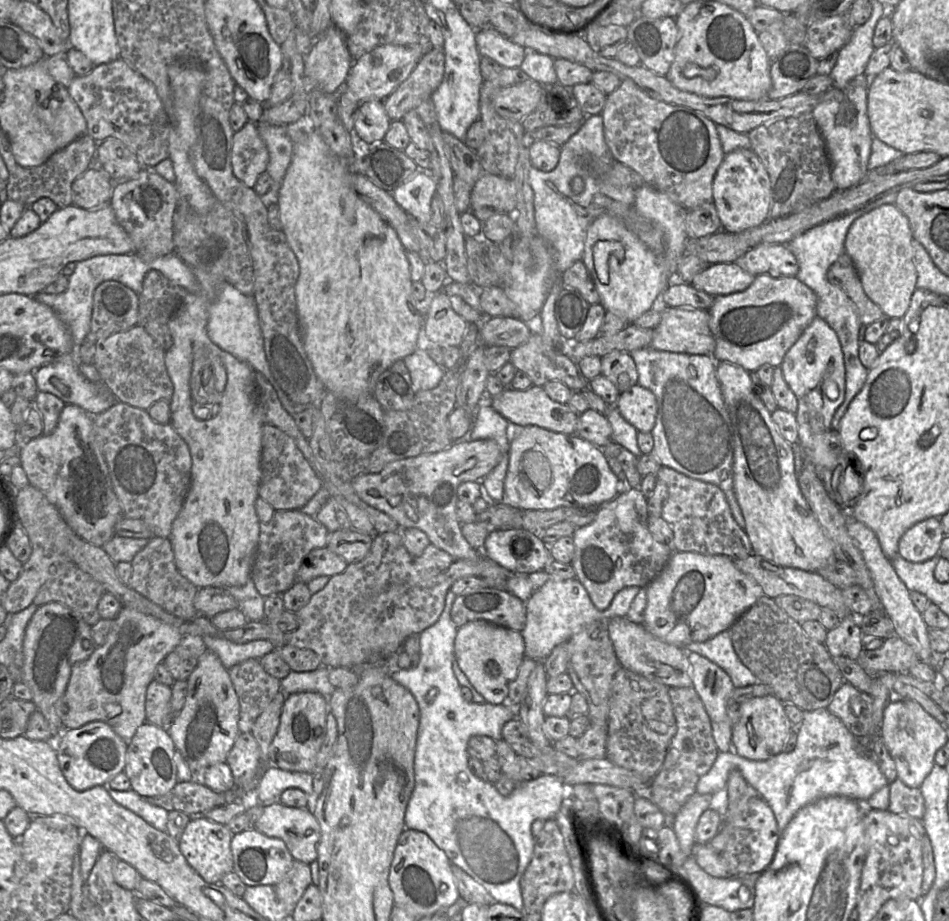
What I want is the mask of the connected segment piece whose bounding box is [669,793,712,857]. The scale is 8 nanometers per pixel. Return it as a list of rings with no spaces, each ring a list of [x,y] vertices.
[[[694,793],[672,820],[673,828],[682,852],[689,857],[695,844],[695,830],[701,815],[710,808],[711,794]]]

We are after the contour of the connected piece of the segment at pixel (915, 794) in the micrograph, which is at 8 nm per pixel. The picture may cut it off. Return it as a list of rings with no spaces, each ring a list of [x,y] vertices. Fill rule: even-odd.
[[[900,779],[889,784],[888,811],[922,820],[925,813],[924,798],[919,788],[910,788]]]

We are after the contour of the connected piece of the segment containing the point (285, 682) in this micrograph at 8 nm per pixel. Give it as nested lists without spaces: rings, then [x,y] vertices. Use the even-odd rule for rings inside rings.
[[[321,666],[310,672],[293,672],[281,680],[281,692],[288,696],[300,692],[317,692],[328,698],[334,693],[336,687],[329,681],[328,667]]]

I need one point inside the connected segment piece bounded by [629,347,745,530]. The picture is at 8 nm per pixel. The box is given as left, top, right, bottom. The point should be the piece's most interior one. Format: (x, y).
(693, 435)

